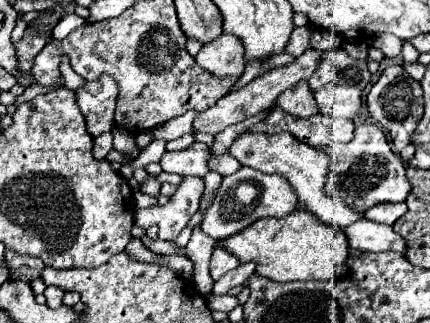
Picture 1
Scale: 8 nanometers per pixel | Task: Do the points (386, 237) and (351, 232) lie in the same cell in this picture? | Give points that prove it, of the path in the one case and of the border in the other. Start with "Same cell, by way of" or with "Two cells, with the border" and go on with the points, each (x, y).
Same cell, by way of (369, 232)

